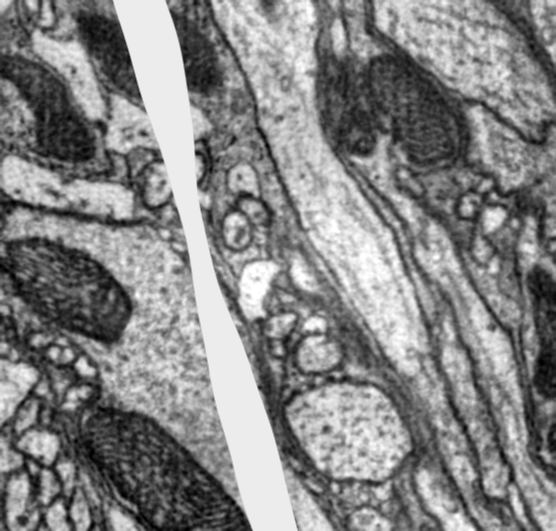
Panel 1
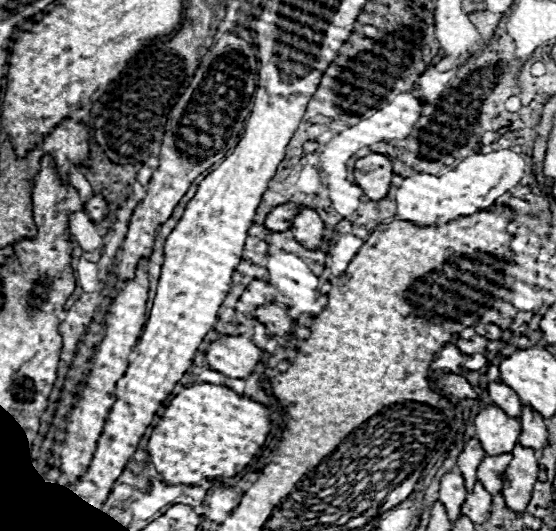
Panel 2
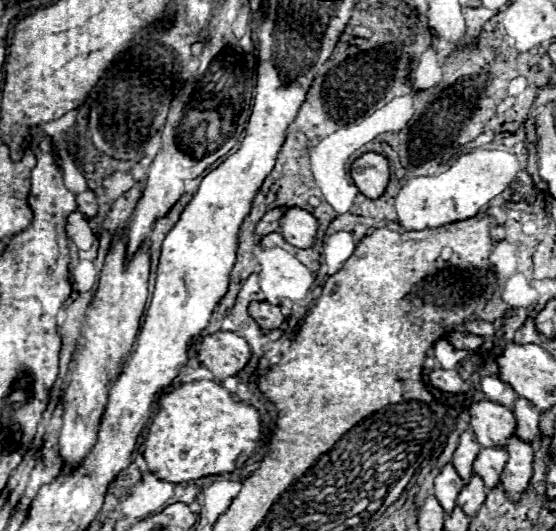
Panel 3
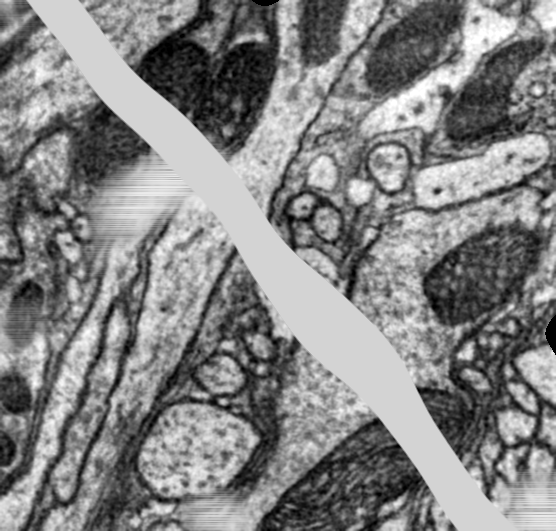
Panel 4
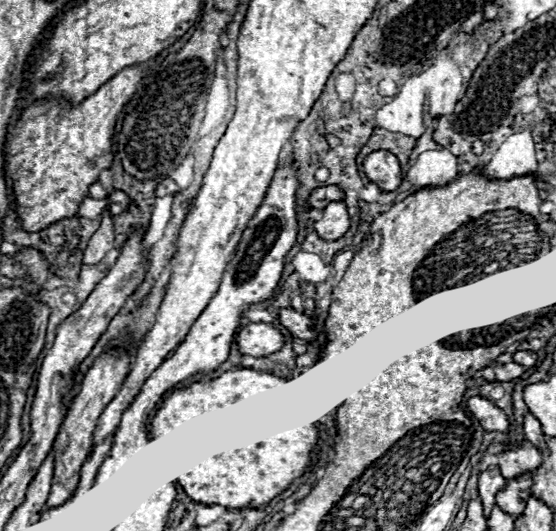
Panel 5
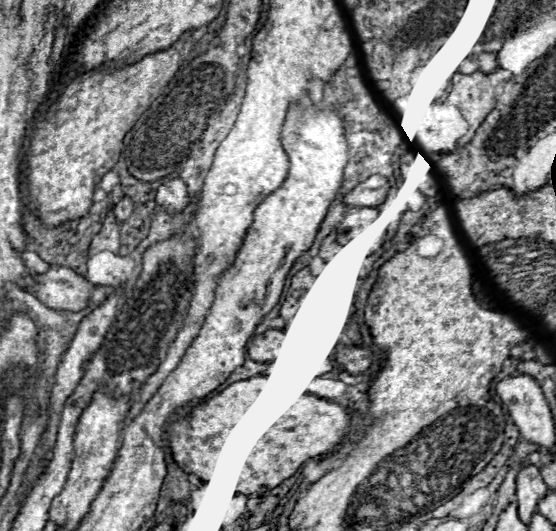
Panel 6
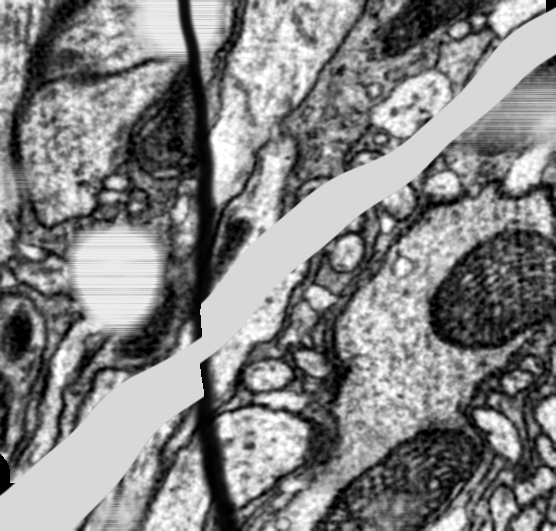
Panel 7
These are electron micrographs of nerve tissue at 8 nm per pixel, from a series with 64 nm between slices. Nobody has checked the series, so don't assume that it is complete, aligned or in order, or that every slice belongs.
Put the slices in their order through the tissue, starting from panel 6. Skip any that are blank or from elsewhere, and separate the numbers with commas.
6, 7, 5, 1, 4, 2, 3

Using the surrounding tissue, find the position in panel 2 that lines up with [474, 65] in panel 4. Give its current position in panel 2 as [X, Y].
[454, 81]

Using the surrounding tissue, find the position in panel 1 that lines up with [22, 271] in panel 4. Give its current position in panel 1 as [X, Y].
[546, 247]

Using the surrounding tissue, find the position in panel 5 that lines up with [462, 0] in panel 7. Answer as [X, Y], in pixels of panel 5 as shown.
[474, 0]

